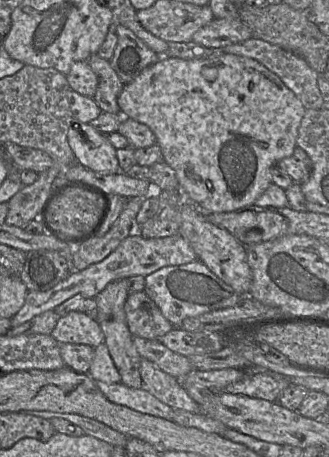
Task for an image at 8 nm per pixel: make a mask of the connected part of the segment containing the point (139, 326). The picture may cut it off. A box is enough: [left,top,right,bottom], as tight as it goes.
[124,290,174,340]

